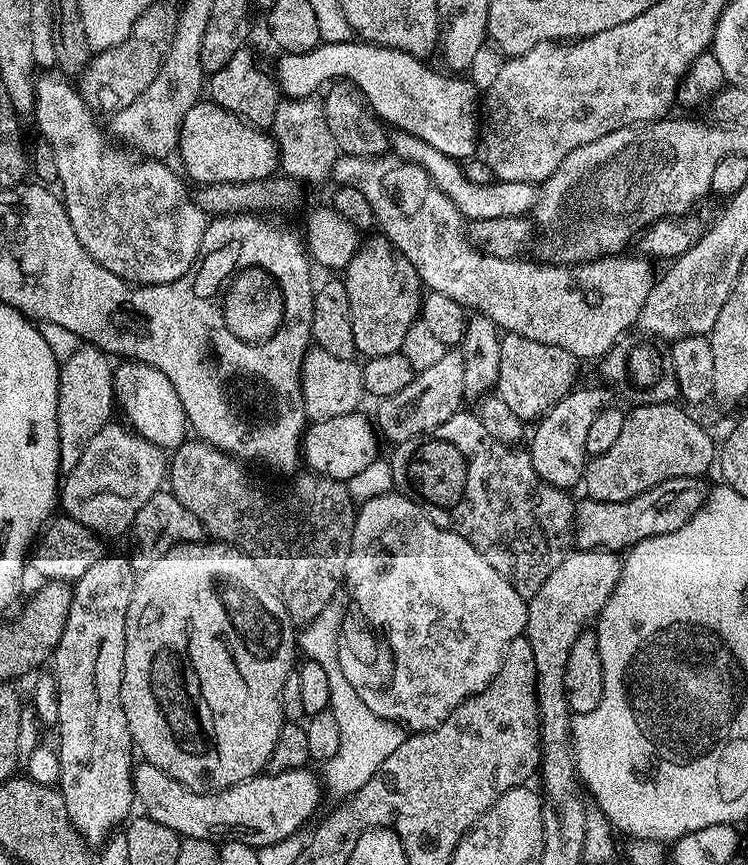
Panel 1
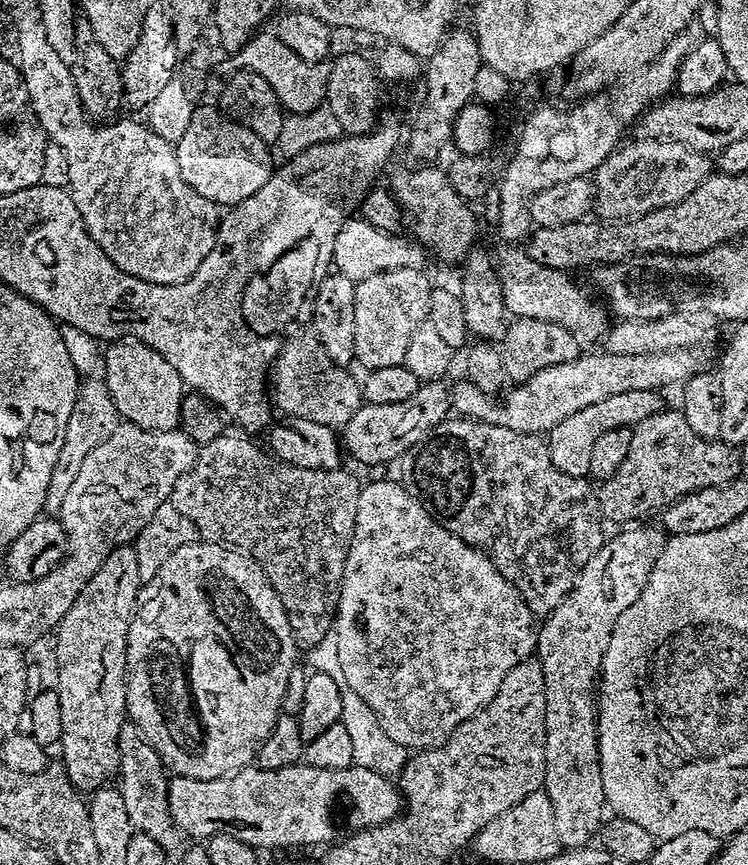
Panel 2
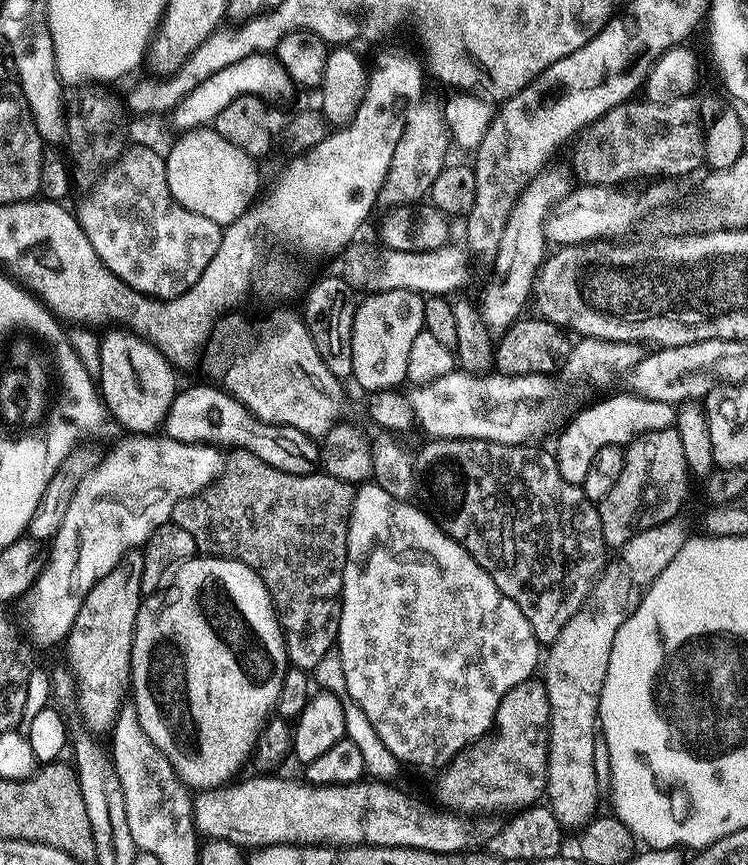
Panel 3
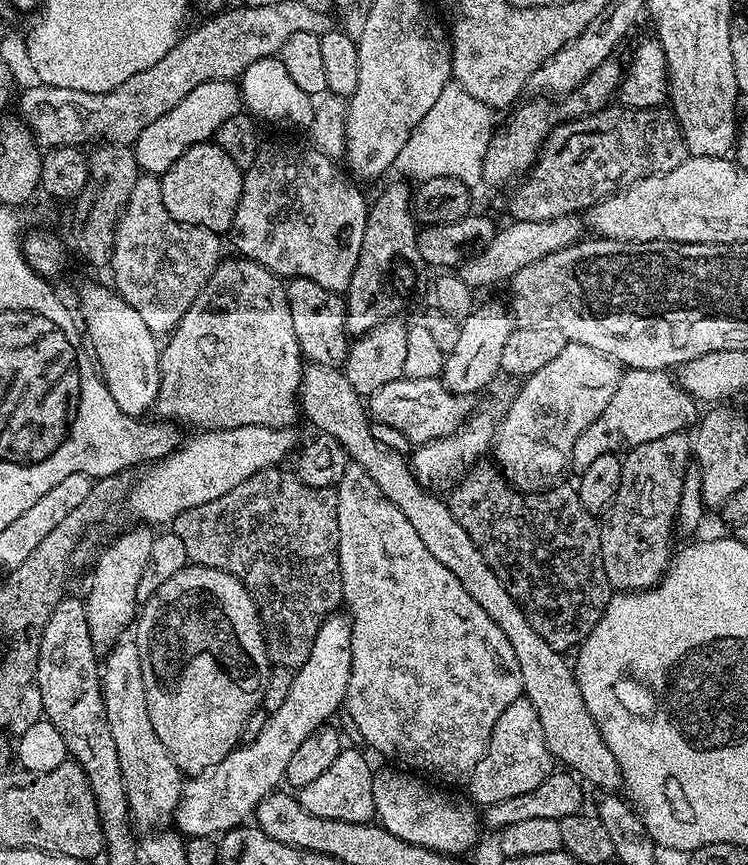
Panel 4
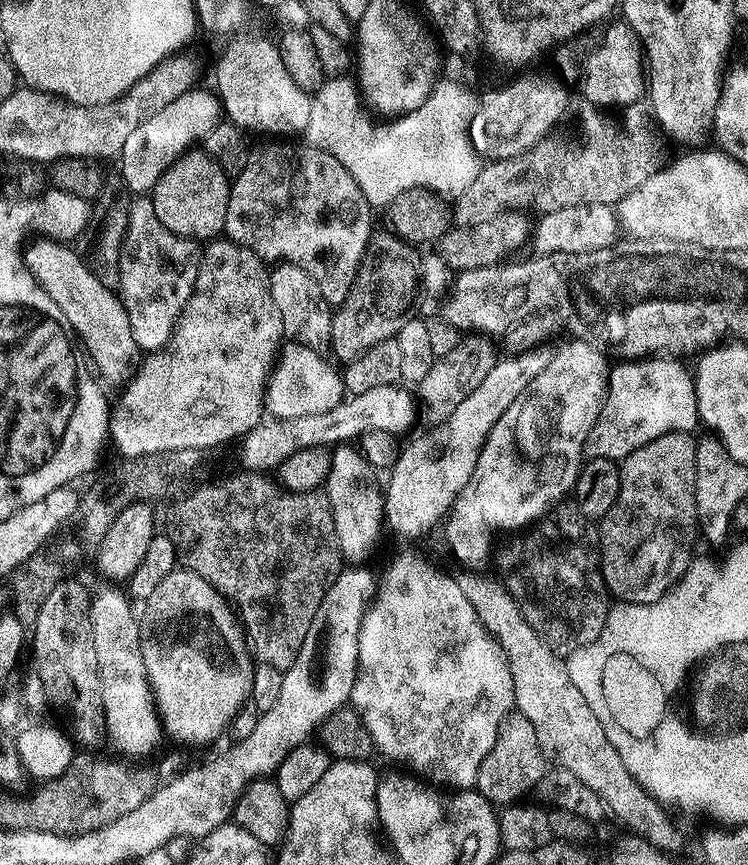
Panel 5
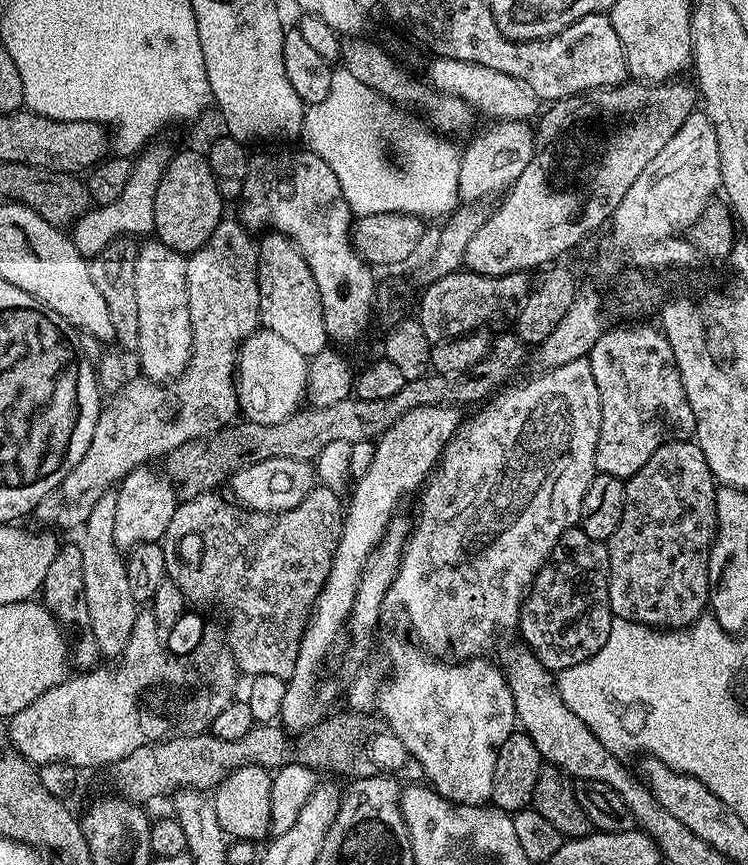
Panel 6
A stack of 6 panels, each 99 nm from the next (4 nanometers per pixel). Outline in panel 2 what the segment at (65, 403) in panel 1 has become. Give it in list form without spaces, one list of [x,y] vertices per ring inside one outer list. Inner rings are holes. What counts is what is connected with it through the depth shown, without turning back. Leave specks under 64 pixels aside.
[[[85,379],[76,389],[76,401],[64,427],[62,450],[58,454],[58,462],[54,462],[54,470],[50,473],[50,486],[46,490],[44,499],[44,508],[52,511],[49,513],[60,513],[62,502],[70,491],[70,485],[74,483],[74,478],[78,478],[78,470],[82,467],[82,462],[86,462],[86,454],[90,454],[90,450],[94,450],[96,441],[103,434],[111,432],[117,424],[116,407],[104,381]]]

